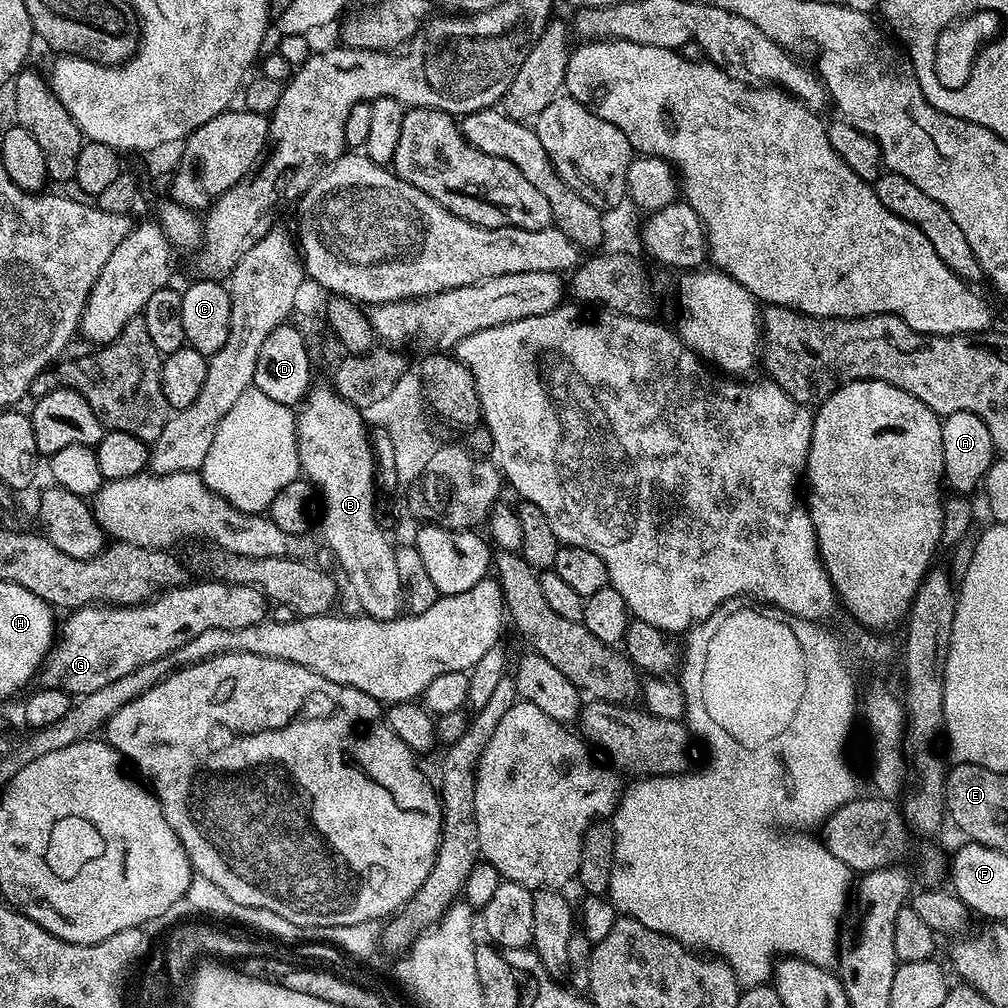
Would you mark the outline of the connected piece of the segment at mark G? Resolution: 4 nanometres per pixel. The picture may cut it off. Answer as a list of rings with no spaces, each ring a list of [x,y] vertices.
[[[207,578],[201,584],[191,584],[185,582],[179,588],[167,588],[165,592],[161,592],[158,596],[153,596],[151,600],[144,601],[143,604],[129,604],[127,606],[117,606],[114,604],[87,604],[84,608],[78,608],[67,613],[68,616],[58,628],[58,635],[53,643],[52,649],[48,651],[48,657],[44,659],[44,663],[40,665],[38,673],[38,684],[41,688],[61,688],[63,692],[75,694],[77,697],[90,694],[94,690],[102,690],[102,686],[110,686],[110,682],[118,682],[118,678],[122,678],[126,674],[130,674],[134,670],[138,670],[138,666],[144,666],[155,660],[161,660],[164,656],[171,656],[174,650],[178,650],[182,646],[186,646],[186,642],[190,642],[190,638],[198,638],[198,634],[204,633],[206,630],[238,630],[242,626],[254,626],[262,623],[269,615],[269,601],[264,593],[260,592],[254,586],[246,586],[245,584],[226,584],[223,580],[215,578]]]

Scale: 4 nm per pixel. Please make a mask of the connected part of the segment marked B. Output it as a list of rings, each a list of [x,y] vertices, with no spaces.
[[[313,387],[299,405],[296,417],[296,445],[300,471],[309,484],[316,489],[319,499],[324,504],[324,517],[319,517],[318,528],[324,535],[330,551],[336,555],[338,563],[348,575],[348,584],[354,595],[360,599],[359,611],[376,620],[395,620],[402,612],[402,597],[398,582],[398,565],[394,563],[396,548],[387,540],[386,532],[375,524],[375,508],[378,503],[378,473],[376,458],[372,451],[369,433],[364,433],[366,423],[361,416],[361,409],[346,402],[335,388]]]

